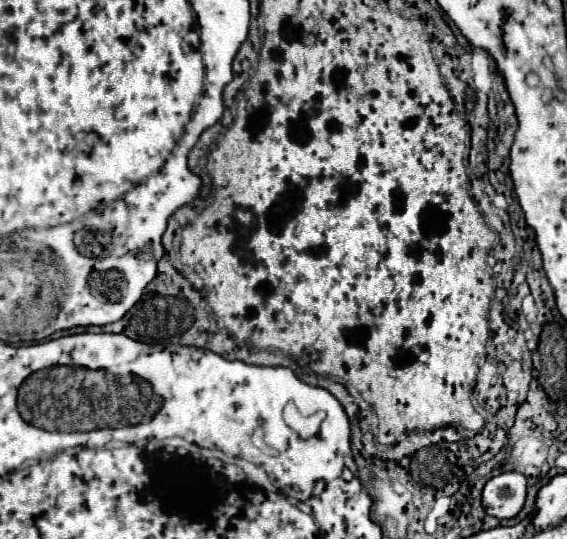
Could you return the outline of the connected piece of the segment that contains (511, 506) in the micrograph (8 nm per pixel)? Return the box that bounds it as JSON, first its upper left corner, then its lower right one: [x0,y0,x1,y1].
[482,471,526,519]

